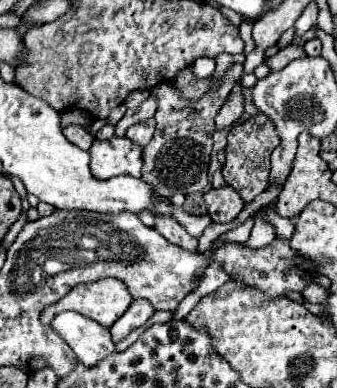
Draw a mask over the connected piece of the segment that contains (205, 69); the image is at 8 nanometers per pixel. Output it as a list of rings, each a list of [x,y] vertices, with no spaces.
[[[197,58],[193,62],[193,68],[191,68],[193,76],[195,78],[211,78],[211,74],[215,72],[215,60],[213,58]]]

